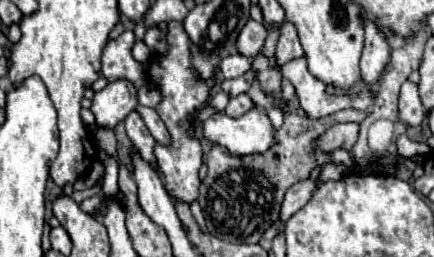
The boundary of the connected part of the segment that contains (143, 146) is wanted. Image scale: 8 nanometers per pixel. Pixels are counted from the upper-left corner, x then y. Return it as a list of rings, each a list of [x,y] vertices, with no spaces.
[[[131,112],[131,114],[125,118],[125,130],[127,130],[127,136],[129,136],[129,140],[133,142],[135,150],[139,152],[139,156],[141,156],[145,162],[149,162],[149,164],[159,172],[157,160],[155,160],[155,154],[153,154],[153,146],[155,146],[157,142],[155,142],[155,138],[149,134],[147,126],[143,124],[143,120],[141,120],[141,116],[139,116],[137,112]]]

